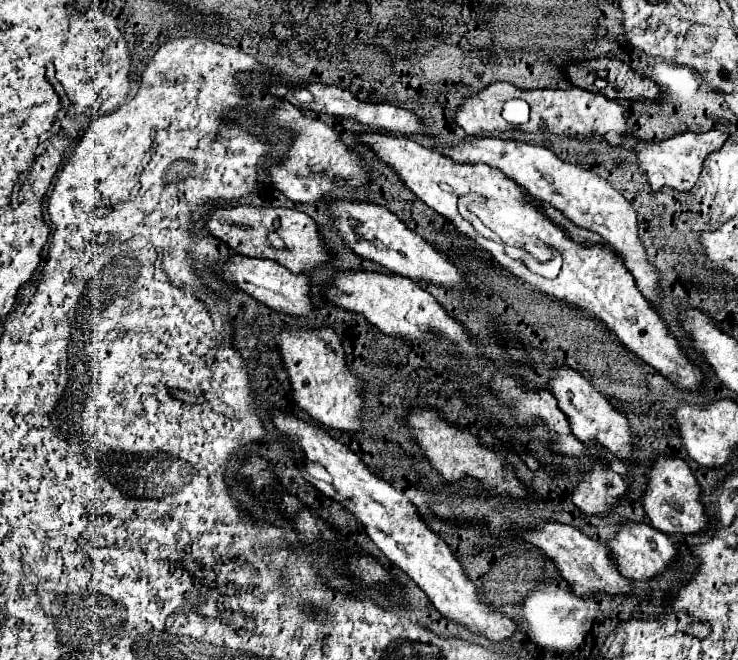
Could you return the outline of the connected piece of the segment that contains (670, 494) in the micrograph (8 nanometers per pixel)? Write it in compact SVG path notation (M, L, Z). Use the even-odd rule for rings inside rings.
M660 456L654 468L650 470L650 482L648 482L648 490L642 502L656 530L668 536L672 534L690 536L690 534L702 534L708 528L708 516L704 512L700 494L702 494L700 484L684 460Z

